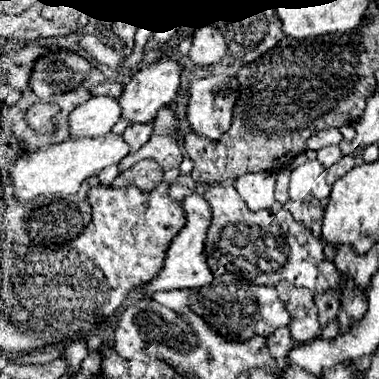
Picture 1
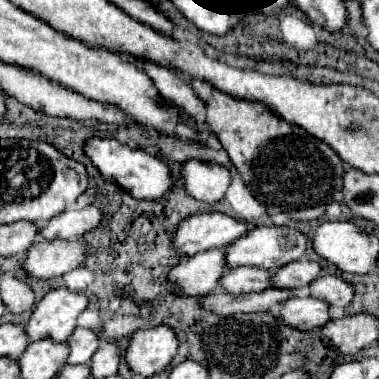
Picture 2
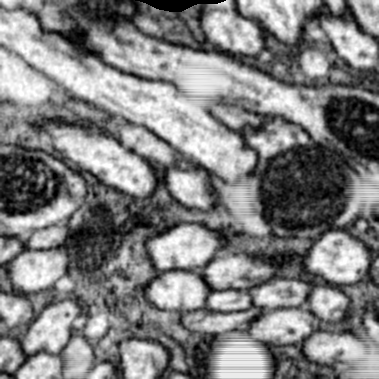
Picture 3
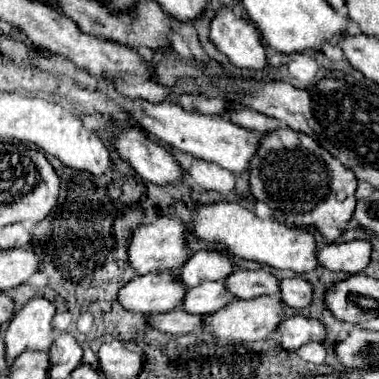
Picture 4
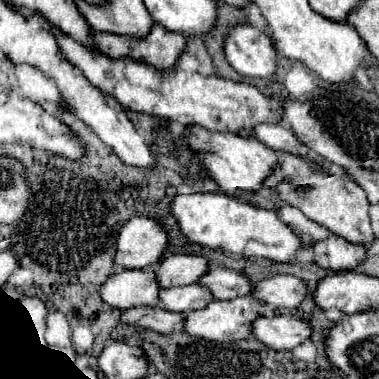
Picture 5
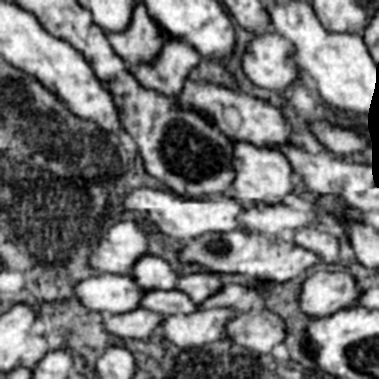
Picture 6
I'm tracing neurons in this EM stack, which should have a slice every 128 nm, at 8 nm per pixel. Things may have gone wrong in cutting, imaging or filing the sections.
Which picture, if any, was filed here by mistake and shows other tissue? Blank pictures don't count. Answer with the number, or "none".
1

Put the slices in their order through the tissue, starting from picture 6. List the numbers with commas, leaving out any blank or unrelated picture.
6, 5, 4, 3, 2

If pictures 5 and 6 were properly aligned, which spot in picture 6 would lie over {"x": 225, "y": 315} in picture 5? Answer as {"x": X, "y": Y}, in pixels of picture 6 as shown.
{"x": 228, "y": 316}

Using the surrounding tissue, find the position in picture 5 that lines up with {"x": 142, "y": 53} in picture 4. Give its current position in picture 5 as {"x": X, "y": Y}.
{"x": 132, "y": 54}

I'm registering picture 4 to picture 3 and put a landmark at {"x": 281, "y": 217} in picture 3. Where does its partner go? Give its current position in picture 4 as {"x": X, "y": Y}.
{"x": 271, "y": 200}

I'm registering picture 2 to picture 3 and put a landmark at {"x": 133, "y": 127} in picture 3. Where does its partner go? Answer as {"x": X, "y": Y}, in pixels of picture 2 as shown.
{"x": 121, "y": 117}

